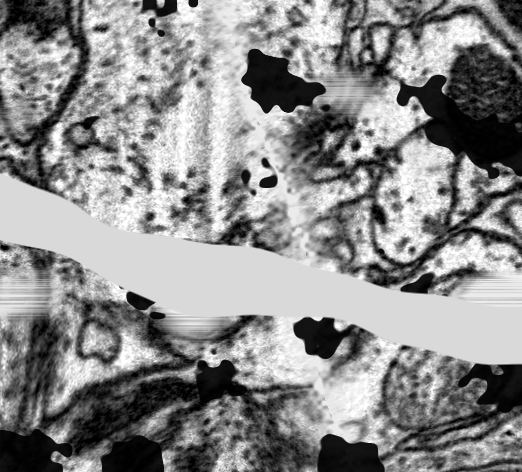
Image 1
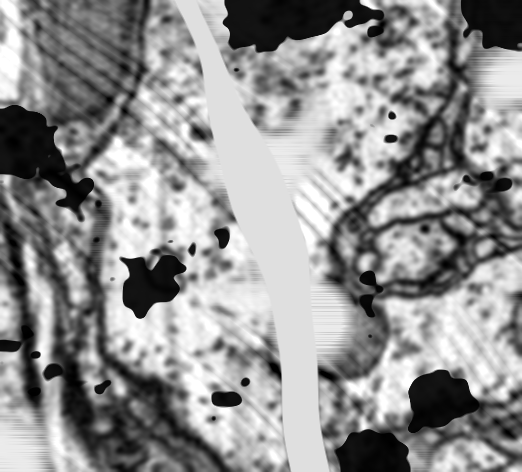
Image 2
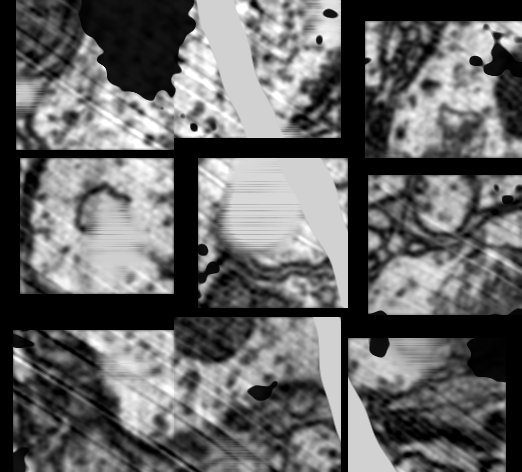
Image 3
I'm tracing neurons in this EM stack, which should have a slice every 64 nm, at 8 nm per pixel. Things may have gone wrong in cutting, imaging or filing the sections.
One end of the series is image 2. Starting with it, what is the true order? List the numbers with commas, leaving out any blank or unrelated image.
2, 3, 1

